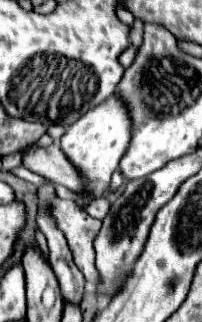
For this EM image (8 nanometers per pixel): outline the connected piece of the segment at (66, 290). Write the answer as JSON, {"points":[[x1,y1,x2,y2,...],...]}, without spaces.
{"points":[[44,183,38,189,38,229,44,233,44,237,48,239,48,247,50,247,50,265,58,277,60,289,62,289,62,297,64,301,72,301,72,303,80,303,80,297,84,293,84,275,80,273,80,269,74,263,72,251,68,247,68,241,64,237,64,233,58,229,56,219,50,211,50,203,52,199,56,199,56,189,54,183]]}

